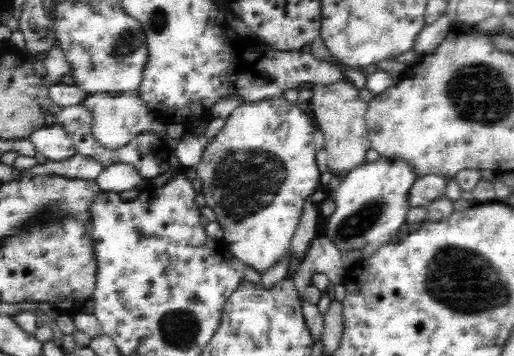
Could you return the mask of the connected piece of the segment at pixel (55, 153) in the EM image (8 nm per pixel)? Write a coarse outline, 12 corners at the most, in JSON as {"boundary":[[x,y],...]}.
{"boundary":[[60,124],[35,129],[29,137],[49,161],[77,154]]}

